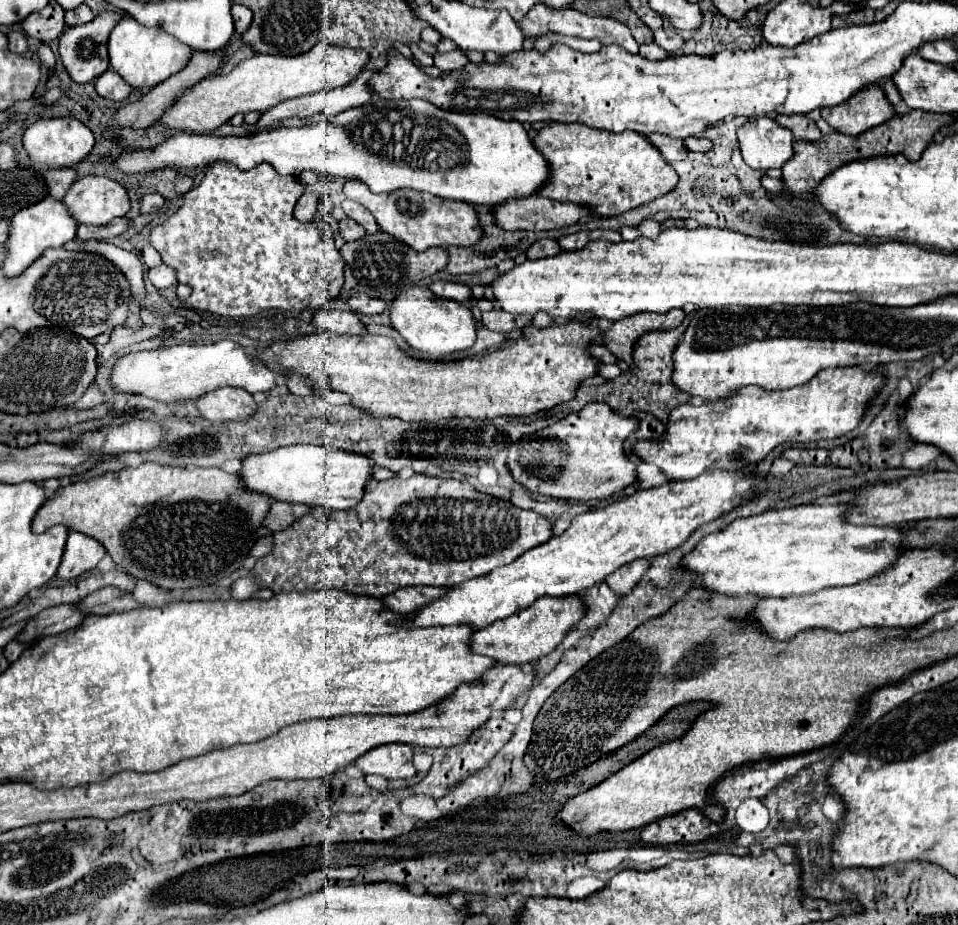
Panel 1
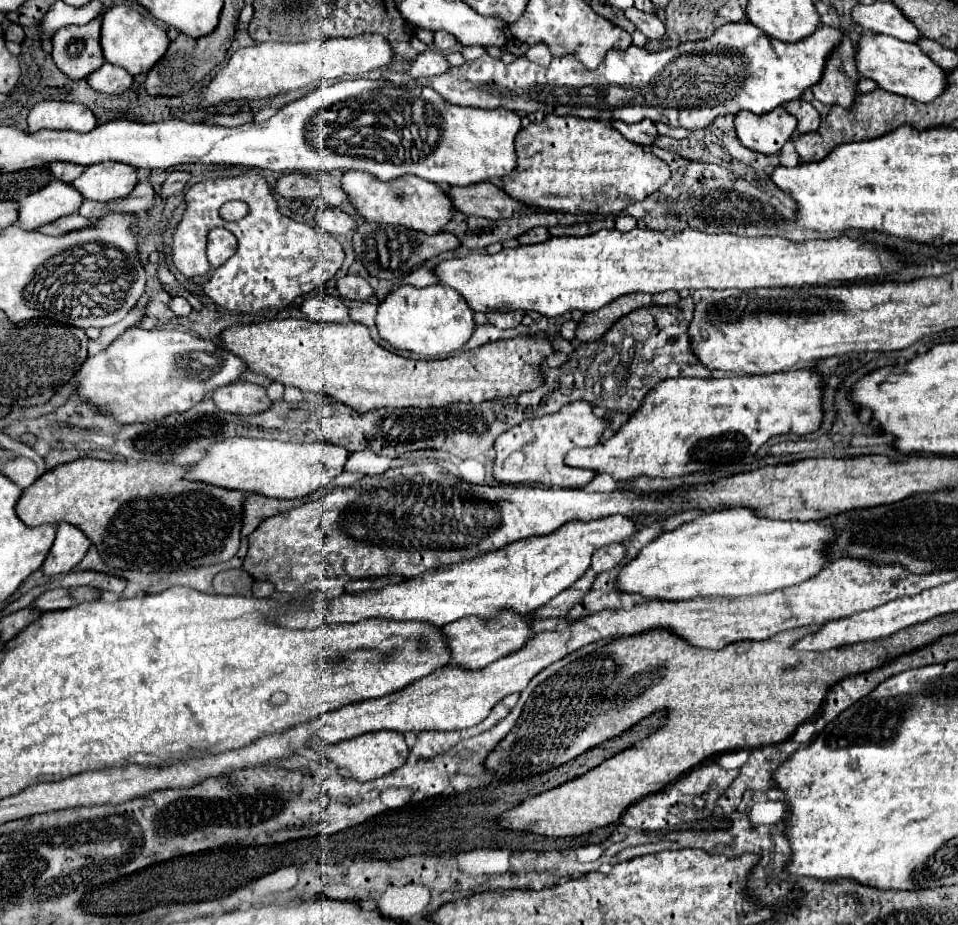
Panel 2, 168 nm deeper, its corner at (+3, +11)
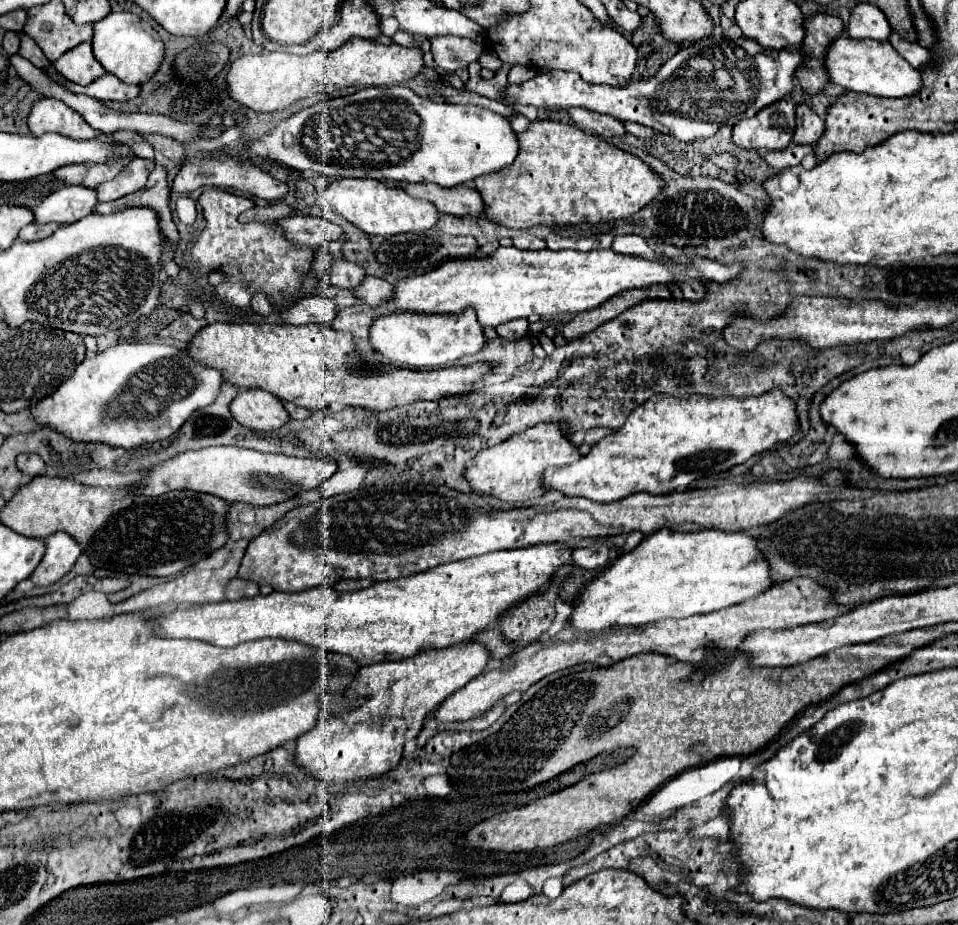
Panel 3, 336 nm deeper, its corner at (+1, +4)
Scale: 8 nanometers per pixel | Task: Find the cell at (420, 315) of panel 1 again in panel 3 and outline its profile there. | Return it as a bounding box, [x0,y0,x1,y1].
[369,310,485,370]

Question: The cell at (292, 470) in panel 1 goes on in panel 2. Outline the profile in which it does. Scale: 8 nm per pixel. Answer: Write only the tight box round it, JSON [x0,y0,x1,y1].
[189,437,349,499]

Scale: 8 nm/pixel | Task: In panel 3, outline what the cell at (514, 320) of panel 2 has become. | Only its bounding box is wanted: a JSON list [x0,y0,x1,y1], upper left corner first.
[497,320,529,340]

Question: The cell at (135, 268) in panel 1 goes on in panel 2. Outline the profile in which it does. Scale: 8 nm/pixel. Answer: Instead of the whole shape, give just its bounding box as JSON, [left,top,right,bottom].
[39,213,93,235]

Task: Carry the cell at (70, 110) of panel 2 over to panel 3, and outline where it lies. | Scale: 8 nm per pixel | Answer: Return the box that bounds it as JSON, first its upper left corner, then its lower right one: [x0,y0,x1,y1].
[27,98,101,140]

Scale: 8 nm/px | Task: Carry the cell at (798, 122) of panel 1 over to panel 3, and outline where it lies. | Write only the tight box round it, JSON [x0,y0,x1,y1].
[793,104,823,144]

